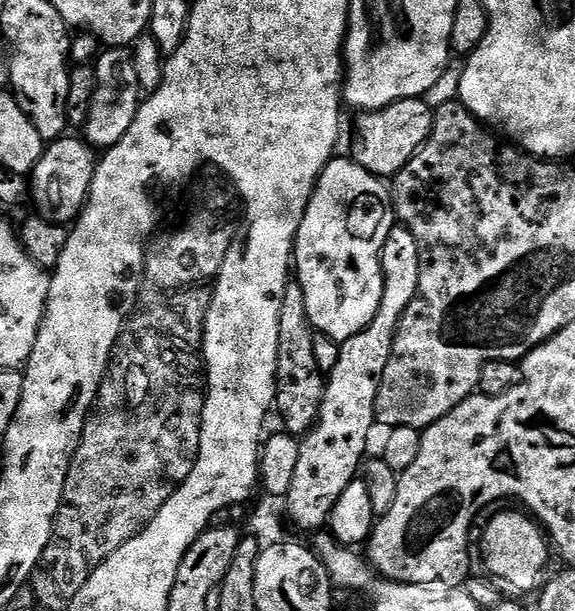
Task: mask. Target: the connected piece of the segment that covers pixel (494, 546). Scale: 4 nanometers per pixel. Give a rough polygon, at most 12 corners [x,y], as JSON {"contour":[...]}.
{"contour":[[495,514],[481,553],[491,576],[538,588],[551,557],[542,526]]}

